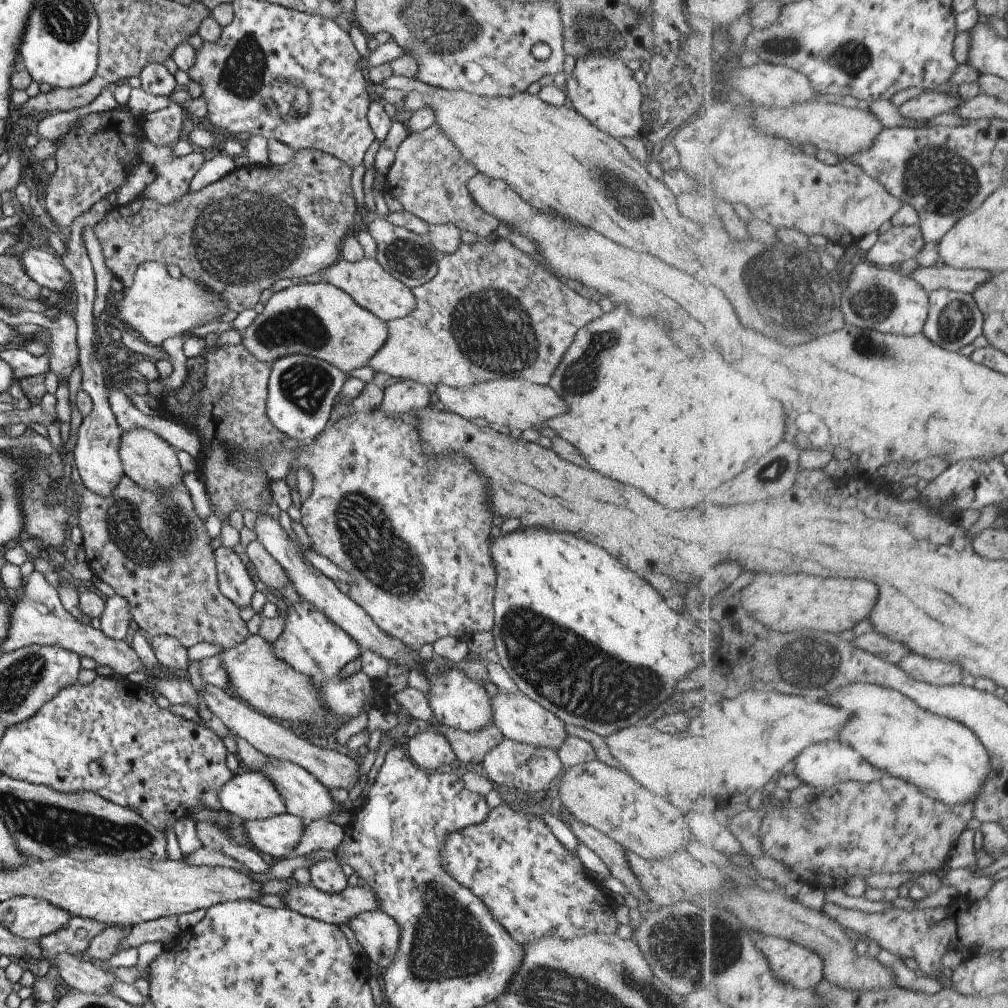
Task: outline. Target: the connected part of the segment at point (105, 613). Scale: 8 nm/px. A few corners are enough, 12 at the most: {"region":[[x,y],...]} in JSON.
{"region":[[117,593],[105,599],[99,630],[116,641],[133,626],[128,600]]}

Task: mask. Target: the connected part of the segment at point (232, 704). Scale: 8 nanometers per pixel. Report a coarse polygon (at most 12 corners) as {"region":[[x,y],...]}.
{"region":[[202,686],[206,709],[267,757],[326,789],[361,774],[347,754],[311,744],[233,693]]}

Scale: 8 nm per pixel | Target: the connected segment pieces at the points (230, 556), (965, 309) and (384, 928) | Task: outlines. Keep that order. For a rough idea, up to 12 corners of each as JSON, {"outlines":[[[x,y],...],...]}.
{"outlines":[[[237,551],[213,554],[219,592],[240,609],[255,587]],[[934,290],[924,333],[959,352],[984,334],[971,293]],[[381,910],[346,924],[379,971],[398,950],[398,924]]]}

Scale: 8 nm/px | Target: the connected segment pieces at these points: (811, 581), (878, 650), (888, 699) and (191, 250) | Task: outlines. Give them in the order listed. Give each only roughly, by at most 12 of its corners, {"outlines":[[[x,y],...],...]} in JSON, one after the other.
{"outlines":[[[757,574],[739,600],[775,632],[839,634],[871,614],[877,586]],[[873,630],[852,643],[893,664],[911,653],[902,642]],[[878,684],[839,740],[945,804],[976,803],[993,770],[967,725]],[[295,151],[93,231],[123,289],[174,264],[253,309],[331,266],[352,168]]]}

